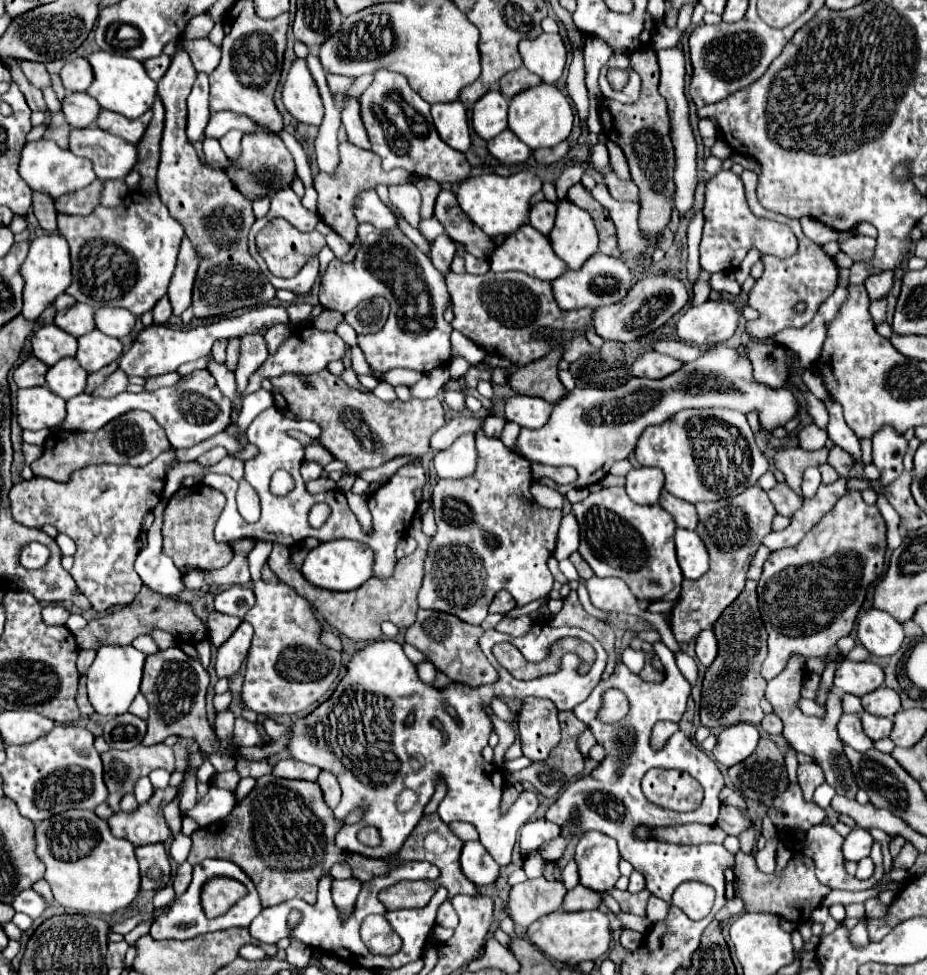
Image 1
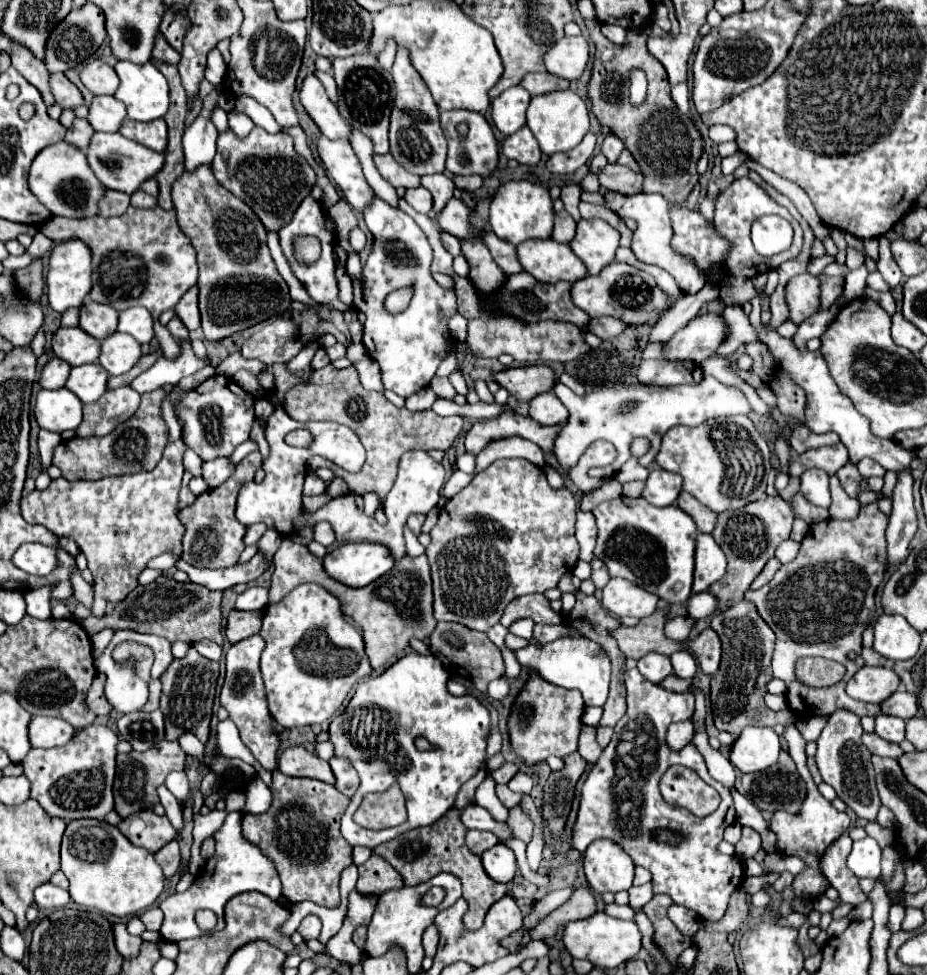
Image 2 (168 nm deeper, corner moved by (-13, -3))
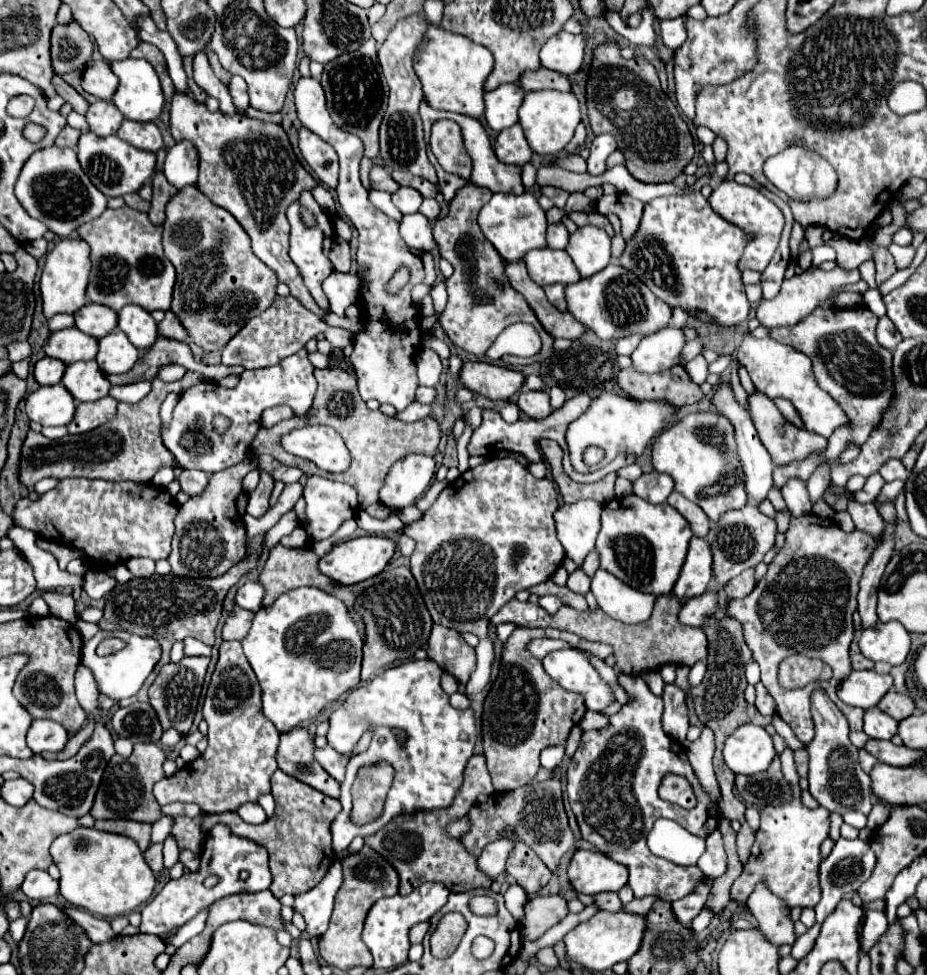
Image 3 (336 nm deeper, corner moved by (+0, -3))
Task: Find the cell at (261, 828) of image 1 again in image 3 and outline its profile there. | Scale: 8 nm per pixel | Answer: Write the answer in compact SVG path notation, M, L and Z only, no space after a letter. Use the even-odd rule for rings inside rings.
M275 770L275 774L271 776L271 794L275 798L277 810L263 824L259 826L245 824L235 812L223 812L205 816L203 828L213 828L213 824L223 822L231 828L235 836L243 836L259 846L265 846L269 852L269 868L273 874L271 884L273 896L277 898L281 898L283 894L297 896L313 890L323 880L323 876L327 874L335 860L329 824L341 812L341 804L337 798L325 796L319 790L295 780L293 776L283 774L281 770Z

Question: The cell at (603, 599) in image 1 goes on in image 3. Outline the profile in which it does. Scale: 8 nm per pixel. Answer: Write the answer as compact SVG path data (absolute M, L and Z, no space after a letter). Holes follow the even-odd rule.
M601 568L591 580L591 592L607 616L625 624L645 622L651 616L655 602L655 596L625 586L621 580Z

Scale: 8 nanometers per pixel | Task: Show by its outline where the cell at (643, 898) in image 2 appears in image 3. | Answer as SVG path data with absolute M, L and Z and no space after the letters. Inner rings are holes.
M601 892L595 896L595 904L601 910L609 910L609 912L619 912L621 910L621 900L617 896L617 892Z

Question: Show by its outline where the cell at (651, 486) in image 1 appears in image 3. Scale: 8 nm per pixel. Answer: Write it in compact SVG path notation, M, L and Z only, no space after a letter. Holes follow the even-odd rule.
M653 470L649 474L639 476L633 482L633 492L651 504L663 504L667 502L667 496L673 492L673 478L669 474Z

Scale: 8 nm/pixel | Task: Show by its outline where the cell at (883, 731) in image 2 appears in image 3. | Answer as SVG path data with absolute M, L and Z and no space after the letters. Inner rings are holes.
M869 708L865 712L865 734L869 738L877 740L891 740L897 732L897 720L893 720L889 714L881 712L879 708Z

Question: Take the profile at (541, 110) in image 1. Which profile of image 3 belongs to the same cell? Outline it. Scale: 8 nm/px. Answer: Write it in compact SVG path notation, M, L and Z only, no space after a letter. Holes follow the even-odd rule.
M541 90L541 92L527 92L523 104L519 108L519 124L523 126L525 138L533 152L537 154L557 154L565 148L565 144L573 138L575 126L581 122L579 102L571 92L557 92L557 90Z

